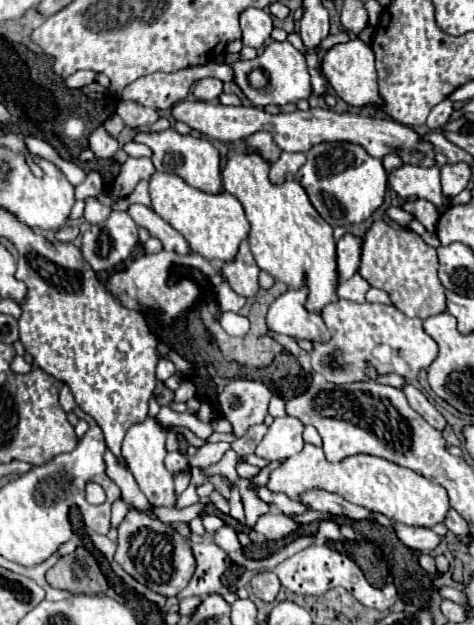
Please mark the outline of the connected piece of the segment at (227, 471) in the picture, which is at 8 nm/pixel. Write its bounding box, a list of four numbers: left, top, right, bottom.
[204,451,240,481]

